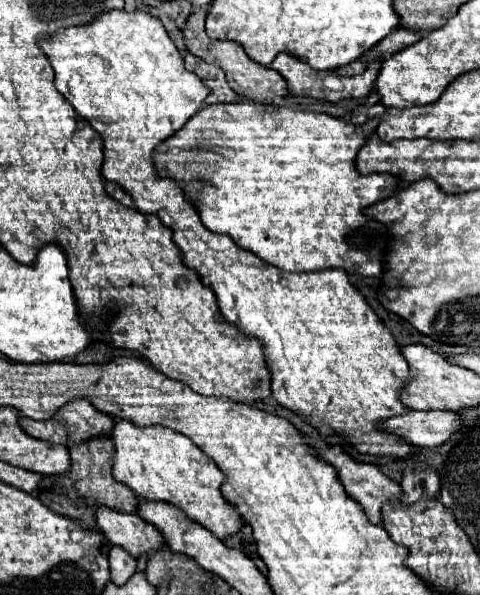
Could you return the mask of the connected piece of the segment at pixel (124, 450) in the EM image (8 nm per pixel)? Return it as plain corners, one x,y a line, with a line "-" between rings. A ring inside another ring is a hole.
118,420
112,440
116,448
112,474
116,482
122,482
140,498
174,504
220,540
240,532
242,518
220,494
224,474
190,438
170,428
138,428
132,422

